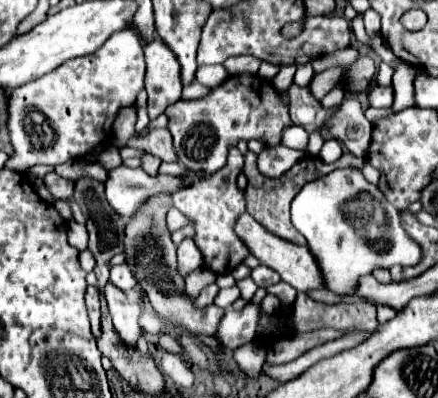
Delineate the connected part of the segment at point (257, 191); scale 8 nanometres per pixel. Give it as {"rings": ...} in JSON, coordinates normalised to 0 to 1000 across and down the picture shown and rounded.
{"rings":[[[566,379],[562,410],[557,410],[557,425],[553,425],[557,440],[566,445],[566,470],[562,470],[562,480],[557,480],[557,490],[562,490],[562,515],[566,515],[562,530],[566,530],[603,575],[612,575],[616,585],[626,585],[626,590],[635,590],[635,595],[644,595],[644,601],[653,601],[653,606],[662,606],[662,611],[671,611],[671,616],[699,616],[694,590],[685,590],[685,585],[671,575],[667,555],[662,555],[662,505],[667,505],[671,490],[689,475],[689,465],[699,465],[699,455],[712,455],[712,450],[721,450],[721,445],[735,445],[735,440],[753,435],[763,420],[767,420],[767,415],[744,415],[731,394],[703,389],[703,394],[689,394],[689,399],[685,399],[662,430],[653,430],[644,445],[616,450],[616,445],[603,445],[603,440],[584,425],[584,394],[580,394],[575,379]]]}

